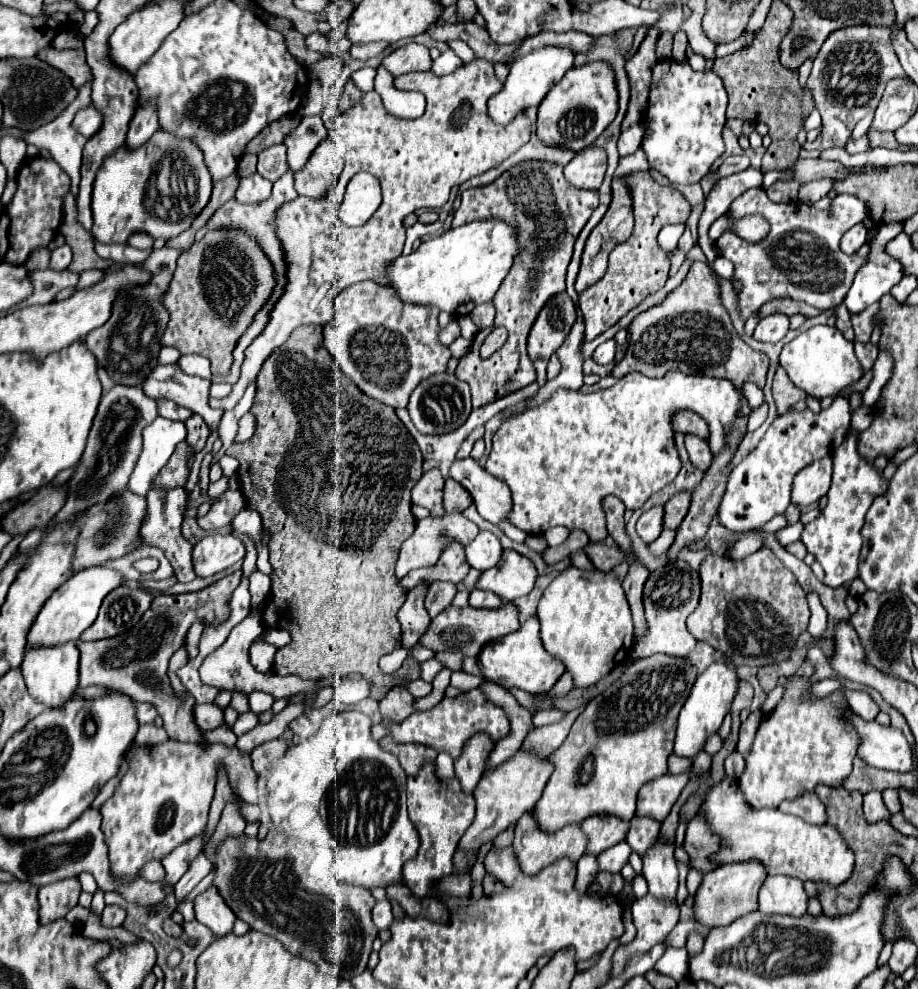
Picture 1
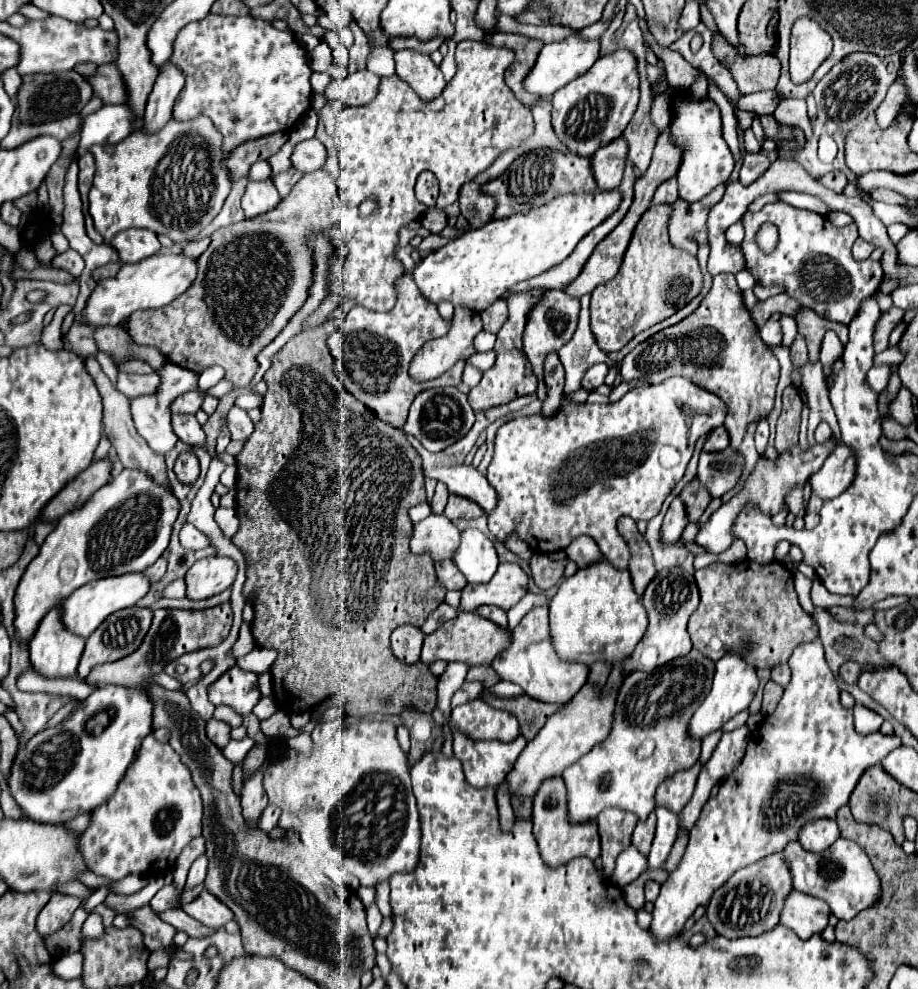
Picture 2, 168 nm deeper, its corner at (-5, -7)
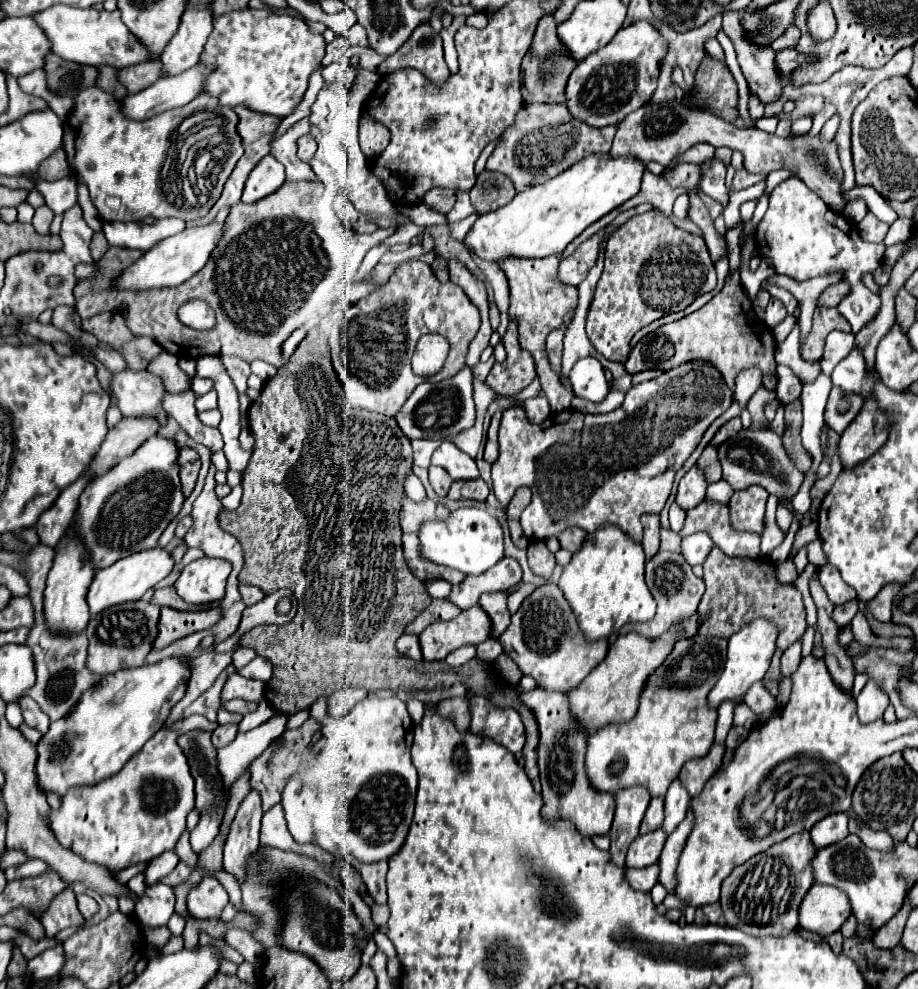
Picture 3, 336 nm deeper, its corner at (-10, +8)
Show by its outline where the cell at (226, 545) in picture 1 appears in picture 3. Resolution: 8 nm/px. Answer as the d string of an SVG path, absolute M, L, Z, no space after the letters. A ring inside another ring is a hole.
M198 558L190 562L180 578L176 580L176 592L186 602L206 604L220 600L224 596L226 578L232 572L232 564L220 558Z

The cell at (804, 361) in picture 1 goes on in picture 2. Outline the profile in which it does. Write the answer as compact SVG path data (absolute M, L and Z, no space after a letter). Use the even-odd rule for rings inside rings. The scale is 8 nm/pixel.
M883 365L871 367L867 373L867 383L871 385L873 391L881 393L889 383L889 375L891 375L891 367L883 367Z

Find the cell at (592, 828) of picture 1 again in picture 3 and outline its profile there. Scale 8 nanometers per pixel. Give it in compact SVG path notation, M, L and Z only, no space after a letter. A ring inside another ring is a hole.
M632 786L632 788L618 790L614 798L616 798L616 814L608 834L612 838L612 844L610 844L612 862L620 866L624 864L628 844L638 836L638 828L648 808L650 794L646 788Z

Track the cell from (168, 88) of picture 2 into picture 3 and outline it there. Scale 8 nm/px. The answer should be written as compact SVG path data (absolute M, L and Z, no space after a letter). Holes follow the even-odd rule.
M190 8L182 14L180 28L164 48L162 74L174 76L198 64L198 56L212 32L212 12L206 8Z

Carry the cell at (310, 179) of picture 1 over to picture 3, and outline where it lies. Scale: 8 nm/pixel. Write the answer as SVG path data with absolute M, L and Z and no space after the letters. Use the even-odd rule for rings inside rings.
M320 180L314 182L286 182L278 192L258 200L254 204L236 204L230 208L230 214L224 224L224 232L210 254L206 266L192 276L192 280L176 286L176 288L162 288L154 292L116 292L112 290L112 280L130 266L130 260L138 260L138 250L128 248L110 248L104 258L96 264L96 276L80 280L74 288L76 296L76 310L80 318L90 318L94 314L106 310L122 310L126 308L126 324L138 336L154 338L166 352L176 354L178 358L200 358L200 356L238 356L246 362L264 360L276 368L286 364L280 356L280 344L292 330L302 326L324 302L324 292L330 290L328 276L348 276L354 278L364 254L372 244L382 242L386 236L394 232L394 228L378 228L372 234L358 234L352 228L346 230L338 220L332 208L334 194L326 194L326 188ZM190 300L204 300L216 312L216 326L212 330L194 330L186 328L178 320L178 308Z

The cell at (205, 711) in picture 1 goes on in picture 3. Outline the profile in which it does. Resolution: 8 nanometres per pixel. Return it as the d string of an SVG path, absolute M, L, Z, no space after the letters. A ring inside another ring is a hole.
M220 724L212 732L212 742L216 744L216 748L228 746L236 738L236 732L238 732L238 726L236 724Z

